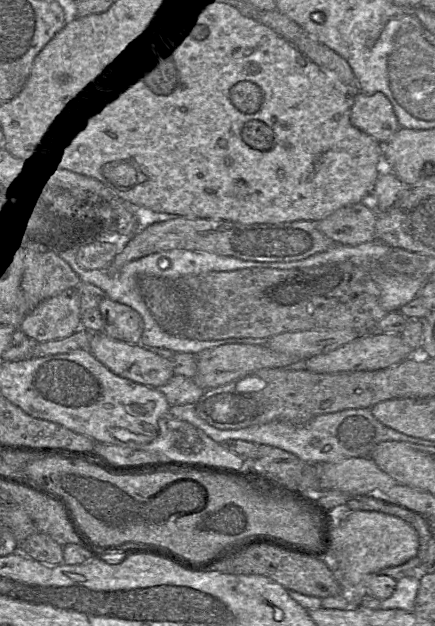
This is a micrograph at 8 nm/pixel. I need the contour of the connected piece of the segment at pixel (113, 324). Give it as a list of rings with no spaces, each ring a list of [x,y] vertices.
[[[110,298],[99,302],[104,323],[104,333],[109,337],[129,344],[139,344],[144,330],[141,315],[128,305]]]

